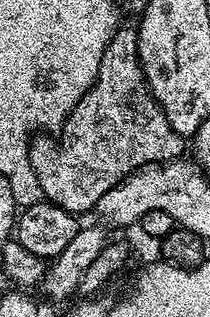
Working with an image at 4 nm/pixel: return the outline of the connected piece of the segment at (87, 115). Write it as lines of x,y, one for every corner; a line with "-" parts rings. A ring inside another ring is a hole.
133,36
123,39
122,42
120,42
120,40
114,41
105,49
105,55
101,61
101,67
97,73
97,78
93,82
93,87
82,96
79,100
79,104
73,107
73,111
71,111
69,117
66,118
63,123
63,129
65,129
65,131
62,132
61,139
59,139
58,142
53,138
34,137
29,143
29,163
35,172
35,176
39,180
42,195
44,195
48,201
54,202
57,206
61,206
74,216
80,216
84,210
87,210
87,212
92,211
96,201
99,200
105,192
113,186
119,185
133,171
140,170
141,167
147,166
150,163
165,163
167,161
172,161
178,159
182,155
182,139
173,131
171,124
165,119
165,114
161,111
157,101
153,99
152,94
149,92
149,86
145,82
145,75
141,73
141,61
137,58
137,40
136,37

